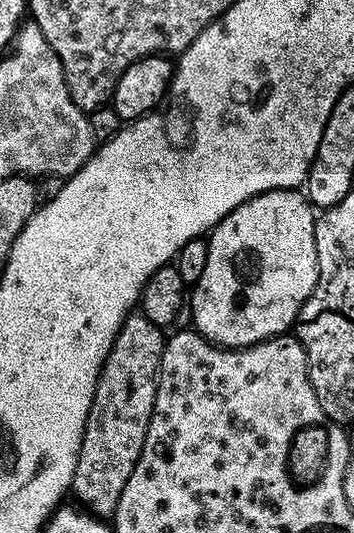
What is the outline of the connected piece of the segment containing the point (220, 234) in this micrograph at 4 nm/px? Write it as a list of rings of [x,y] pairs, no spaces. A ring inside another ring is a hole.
[[[300,189],[268,190],[266,194],[257,194],[251,200],[236,206],[218,226],[213,227],[207,238],[209,244],[207,248],[207,268],[203,268],[203,276],[199,276],[199,280],[192,283],[191,293],[187,298],[188,313],[189,310],[193,313],[192,329],[203,335],[209,342],[226,348],[253,346],[257,342],[266,342],[268,338],[284,335],[288,331],[285,329],[288,326],[290,329],[296,323],[298,312],[311,296],[311,292],[317,283],[317,253],[315,252],[315,232],[313,231],[314,217],[314,207]]]

